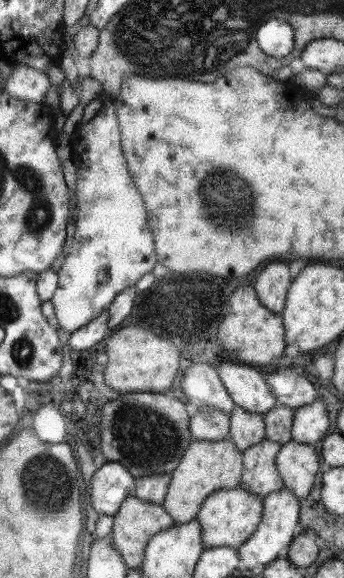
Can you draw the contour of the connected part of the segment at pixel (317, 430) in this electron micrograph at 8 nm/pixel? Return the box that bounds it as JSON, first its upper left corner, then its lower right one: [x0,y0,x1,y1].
[291,399,328,444]

